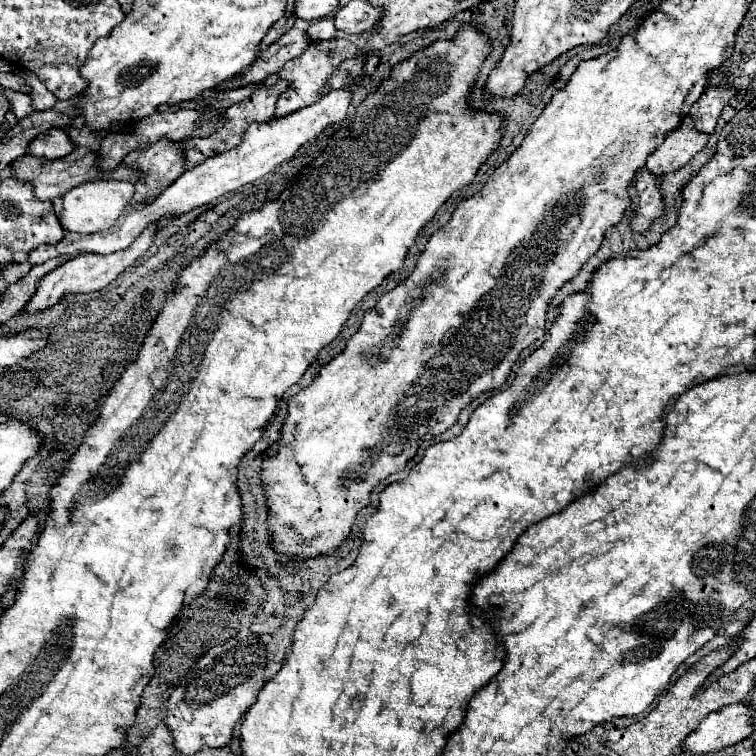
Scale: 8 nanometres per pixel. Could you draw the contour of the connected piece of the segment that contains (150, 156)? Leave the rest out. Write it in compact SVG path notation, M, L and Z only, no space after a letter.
M157 140L123 160L127 166L135 166L145 172L143 180L135 184L137 190L131 200L133 208L139 208L143 200L153 200L159 192L163 192L163 188L167 188L167 184L171 184L171 180L187 170L183 164L183 144L185 142Z

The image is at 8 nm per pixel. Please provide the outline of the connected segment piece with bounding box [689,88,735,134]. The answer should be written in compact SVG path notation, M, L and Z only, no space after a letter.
M707 88L689 110L689 116L693 118L695 126L701 132L711 134L715 130L723 106L731 100L731 96L735 96L733 88Z

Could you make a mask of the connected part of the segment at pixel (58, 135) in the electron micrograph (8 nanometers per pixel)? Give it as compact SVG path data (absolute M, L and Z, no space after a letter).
M47 130L43 136L37 136L31 144L27 154L37 156L37 158L47 158L47 160L57 160L75 150L75 144L67 136L65 130Z

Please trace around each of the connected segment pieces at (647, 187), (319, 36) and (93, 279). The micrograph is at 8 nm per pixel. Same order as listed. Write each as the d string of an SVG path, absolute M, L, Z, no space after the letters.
M639 168L635 174L635 186L639 192L639 204L637 204L637 214L633 218L633 228L637 232L645 232L649 224L663 214L663 194L657 182L657 176L651 176L647 168Z
M323 18L323 20L317 20L313 22L309 28L307 28L307 36L311 40L329 40L335 36L335 26L333 26L333 20L331 18Z
M131 248L113 252L113 254L105 254L105 256L97 256L97 254L75 256L75 258L67 260L67 262L63 262L61 266L57 266L55 270L51 270L49 274L45 274L39 280L39 288L35 290L35 296L31 296L31 300L23 308L23 314L43 312L43 310L51 308L51 306L55 306L67 294L89 294L89 292L97 292L97 290L105 288L111 280L115 280L125 268L129 268L135 262L135 258L137 258L137 254Z

